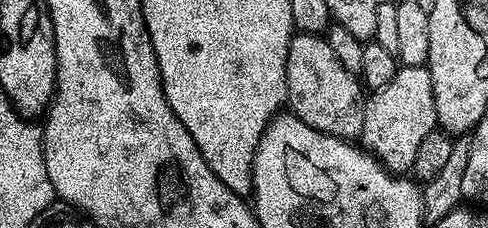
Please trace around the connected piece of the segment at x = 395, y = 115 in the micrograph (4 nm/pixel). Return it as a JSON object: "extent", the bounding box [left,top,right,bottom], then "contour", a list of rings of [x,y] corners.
{"extent":[358,66,437,174],"contour":[[[400,66],[385,88],[375,89],[365,99],[362,134],[358,140],[389,172],[404,174],[411,169],[426,134],[437,131],[437,128],[434,82],[430,80],[427,67]]]}

